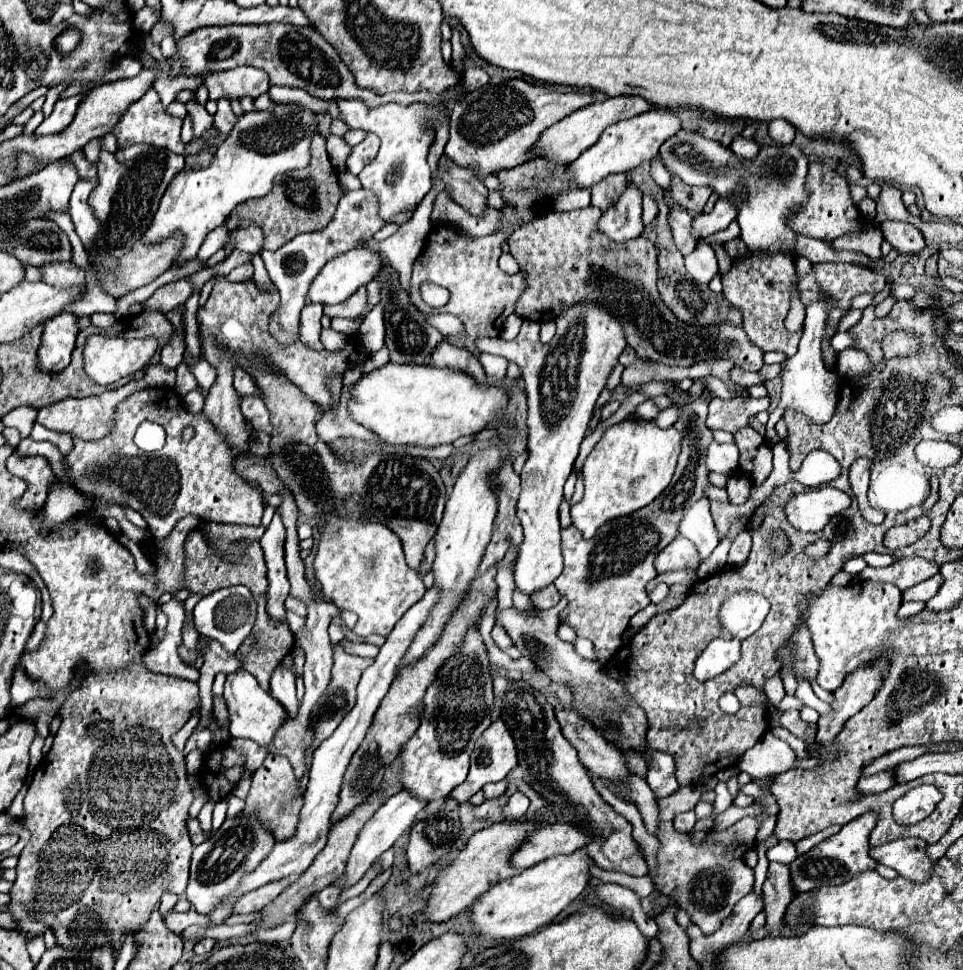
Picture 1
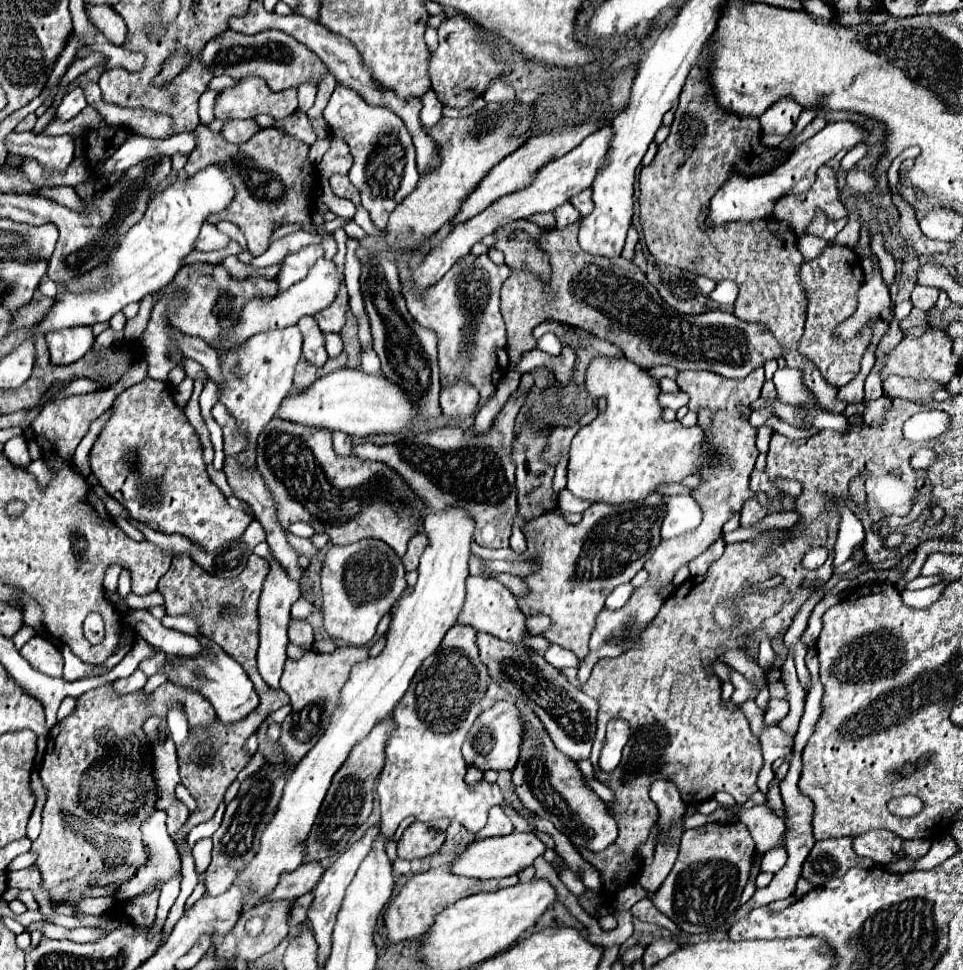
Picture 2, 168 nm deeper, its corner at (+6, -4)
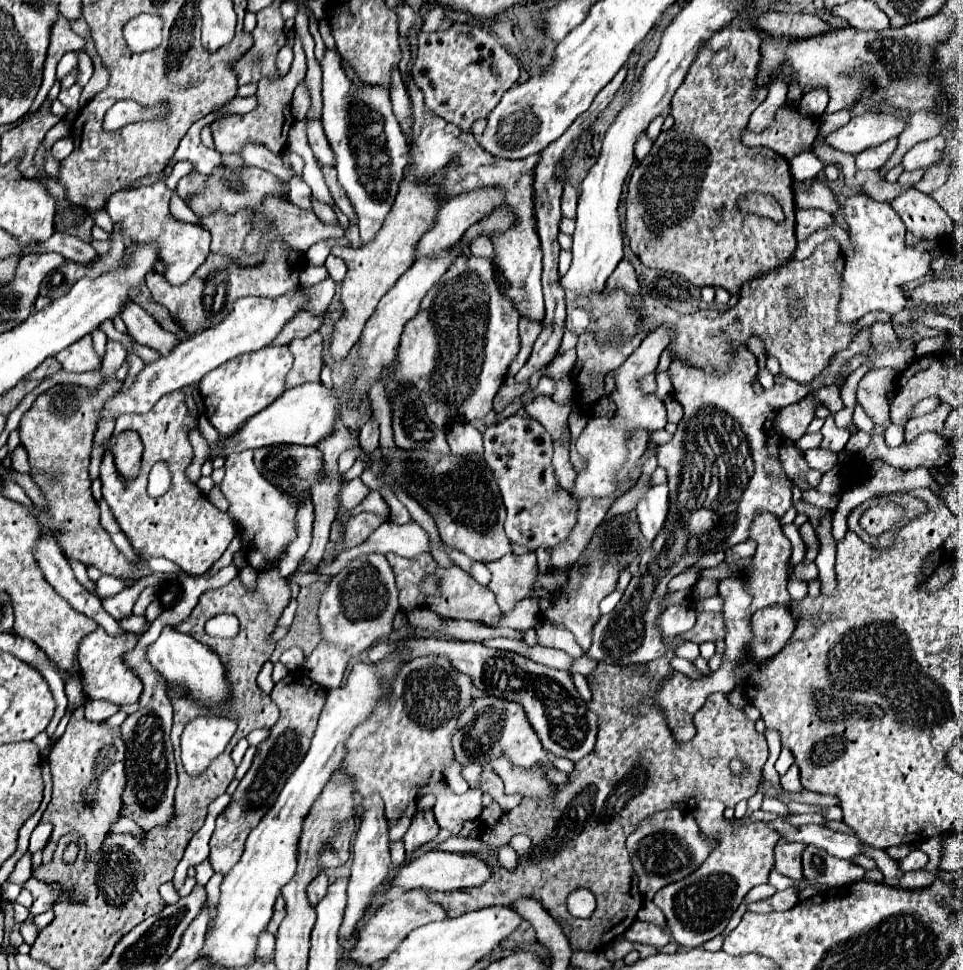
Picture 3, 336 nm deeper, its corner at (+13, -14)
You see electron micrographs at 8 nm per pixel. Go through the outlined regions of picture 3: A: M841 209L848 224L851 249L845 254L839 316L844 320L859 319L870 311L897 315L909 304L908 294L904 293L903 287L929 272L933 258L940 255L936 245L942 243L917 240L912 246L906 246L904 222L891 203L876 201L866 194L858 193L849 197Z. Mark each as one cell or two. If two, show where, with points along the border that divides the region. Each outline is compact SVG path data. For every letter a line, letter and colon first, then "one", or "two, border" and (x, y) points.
A: one

